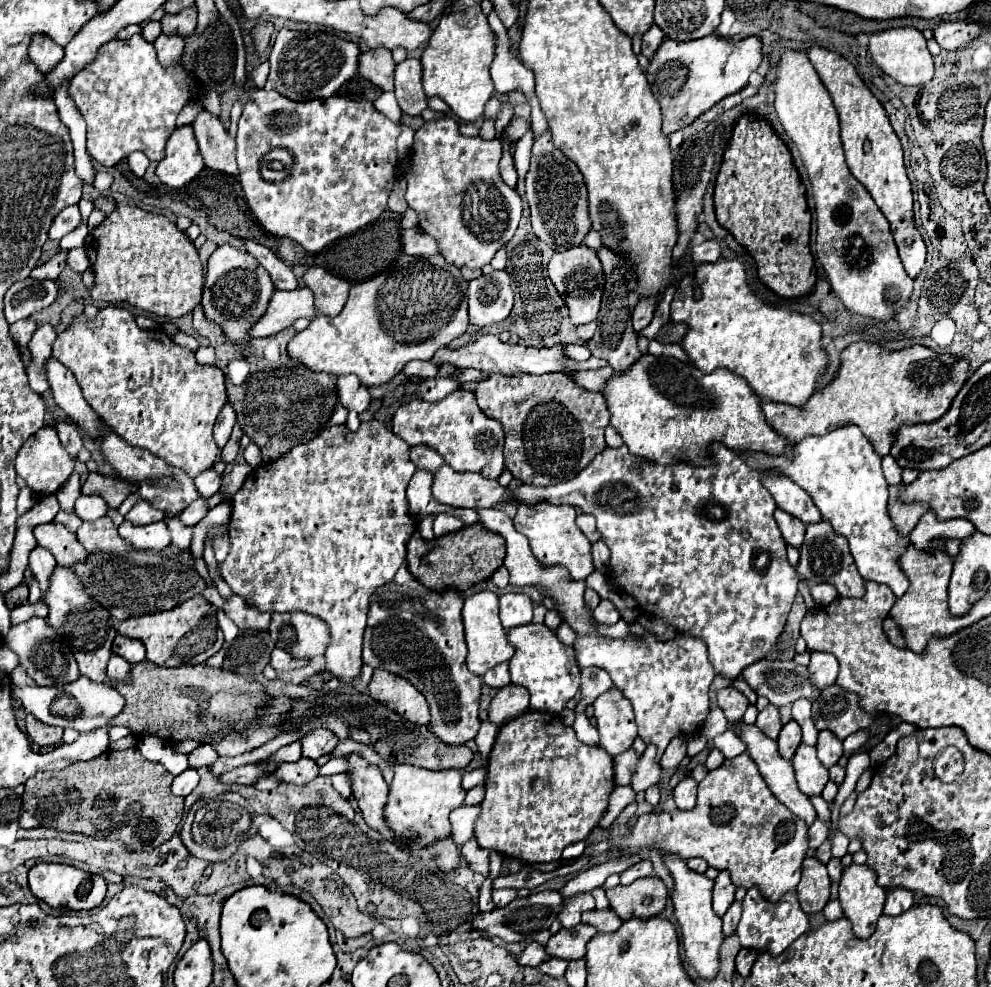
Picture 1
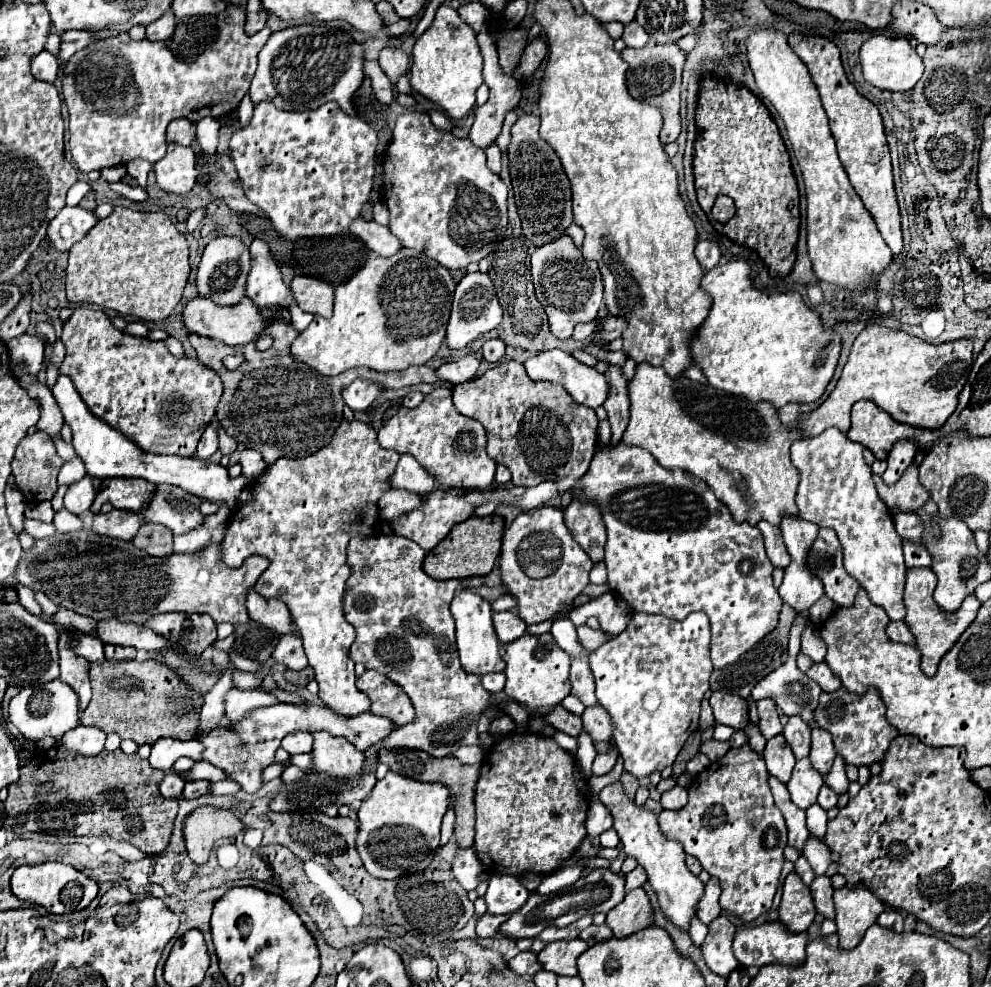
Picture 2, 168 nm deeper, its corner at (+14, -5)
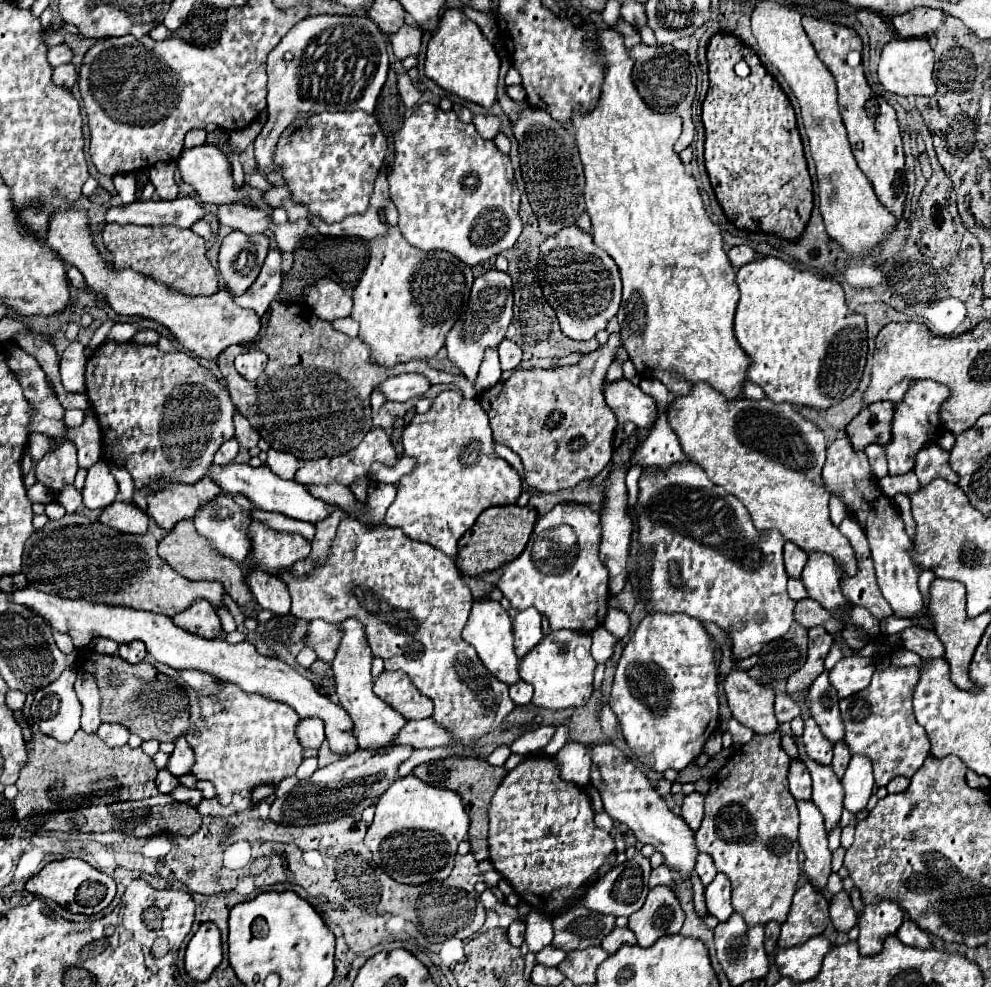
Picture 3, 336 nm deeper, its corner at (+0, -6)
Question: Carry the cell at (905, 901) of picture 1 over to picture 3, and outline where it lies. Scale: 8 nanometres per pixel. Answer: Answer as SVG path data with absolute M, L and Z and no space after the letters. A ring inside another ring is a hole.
M905 920L903 928L899 928L897 938L907 944L907 946L917 946L917 948L931 948L931 938L927 932L919 930L919 926L915 926L915 922Z

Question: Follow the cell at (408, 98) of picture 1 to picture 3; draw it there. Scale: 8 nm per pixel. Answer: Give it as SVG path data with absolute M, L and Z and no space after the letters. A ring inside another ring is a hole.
M401 26L395 34L387 34L393 54L403 60L405 56L417 56L421 48L421 30L415 26Z

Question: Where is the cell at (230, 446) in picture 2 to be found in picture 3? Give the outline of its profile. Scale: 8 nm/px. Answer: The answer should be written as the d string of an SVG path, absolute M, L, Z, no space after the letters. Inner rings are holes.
M239 412L233 416L233 420L235 420L235 438L237 438L237 442L241 446L245 446L245 448L257 446L259 432L249 424L249 420L243 414L239 414Z

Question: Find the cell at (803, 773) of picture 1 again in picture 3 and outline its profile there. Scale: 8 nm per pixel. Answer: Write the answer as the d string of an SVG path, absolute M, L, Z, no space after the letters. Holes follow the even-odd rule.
M796 737L796 742L801 759L805 766L809 768L809 774L813 778L813 804L825 816L825 830L831 832L839 824L841 812L843 812L845 792L843 792L841 780L835 776L831 766L819 766L817 762L811 762L805 752L802 737Z

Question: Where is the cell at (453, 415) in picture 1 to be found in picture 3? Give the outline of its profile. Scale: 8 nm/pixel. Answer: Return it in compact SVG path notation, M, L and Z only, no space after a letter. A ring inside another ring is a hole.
M455 390L441 392L433 400L429 412L413 416L411 424L403 432L403 446L405 454L417 460L417 466L413 468L413 472L405 474L399 480L399 492L387 510L385 524L403 528L411 540L431 544L433 548L439 548L451 558L457 556L459 538L475 524L477 516L483 510L491 506L515 504L523 492L519 472L515 472L515 468L503 458L499 458L493 450L493 436L487 412L477 398L465 398L461 392Z

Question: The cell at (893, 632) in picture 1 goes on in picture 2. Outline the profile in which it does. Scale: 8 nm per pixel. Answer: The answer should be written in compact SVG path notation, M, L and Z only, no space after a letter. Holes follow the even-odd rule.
M891 621L887 625L887 635L895 643L903 643L903 645L911 643L913 645L913 635L909 633L909 629L907 629L907 625L903 621Z

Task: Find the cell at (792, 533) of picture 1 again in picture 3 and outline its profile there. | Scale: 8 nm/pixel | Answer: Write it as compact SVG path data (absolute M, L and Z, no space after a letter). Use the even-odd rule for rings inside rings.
M785 542L785 570L787 570L789 578L801 578L807 558L809 556L803 554L803 550L799 550L793 542Z

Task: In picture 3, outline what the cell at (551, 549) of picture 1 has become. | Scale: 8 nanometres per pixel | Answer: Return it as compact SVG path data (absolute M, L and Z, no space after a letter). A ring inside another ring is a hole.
M561 502L551 512L539 516L523 554L501 568L497 588L511 602L511 608L537 608L549 618L553 632L565 628L585 634L599 628L609 608L609 570L599 560L599 522L599 514L585 504Z

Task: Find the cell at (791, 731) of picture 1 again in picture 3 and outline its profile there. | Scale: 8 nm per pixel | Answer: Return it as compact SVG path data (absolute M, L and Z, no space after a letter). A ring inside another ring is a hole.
M793 760L791 764L789 790L797 800L811 800L811 776L801 760Z

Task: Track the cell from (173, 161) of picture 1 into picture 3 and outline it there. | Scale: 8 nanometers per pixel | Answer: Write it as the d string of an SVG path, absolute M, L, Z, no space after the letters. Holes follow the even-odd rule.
M203 144L203 146L183 150L179 160L177 160L177 168L183 174L183 180L199 192L201 202L217 204L217 206L219 204L245 204L245 206L251 206L249 196L245 192L241 192L241 188L235 188L235 180L233 180L233 174L231 174L231 164L227 162L225 154L219 148L215 148L211 144Z

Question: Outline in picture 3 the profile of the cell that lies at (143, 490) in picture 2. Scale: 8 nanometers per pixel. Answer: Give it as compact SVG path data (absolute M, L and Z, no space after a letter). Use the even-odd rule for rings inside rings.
M205 476L201 482L191 486L165 486L159 494L147 494L147 490L135 492L135 504L155 520L159 528L173 530L177 522L193 518L207 502L217 498L223 490L219 484Z

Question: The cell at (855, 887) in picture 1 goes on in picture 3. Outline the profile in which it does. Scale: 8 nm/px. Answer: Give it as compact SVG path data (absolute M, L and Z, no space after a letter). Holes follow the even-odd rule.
M883 900L877 906L865 906L859 916L859 950L863 956L875 956L883 950L887 936L897 934L905 916L899 904Z

